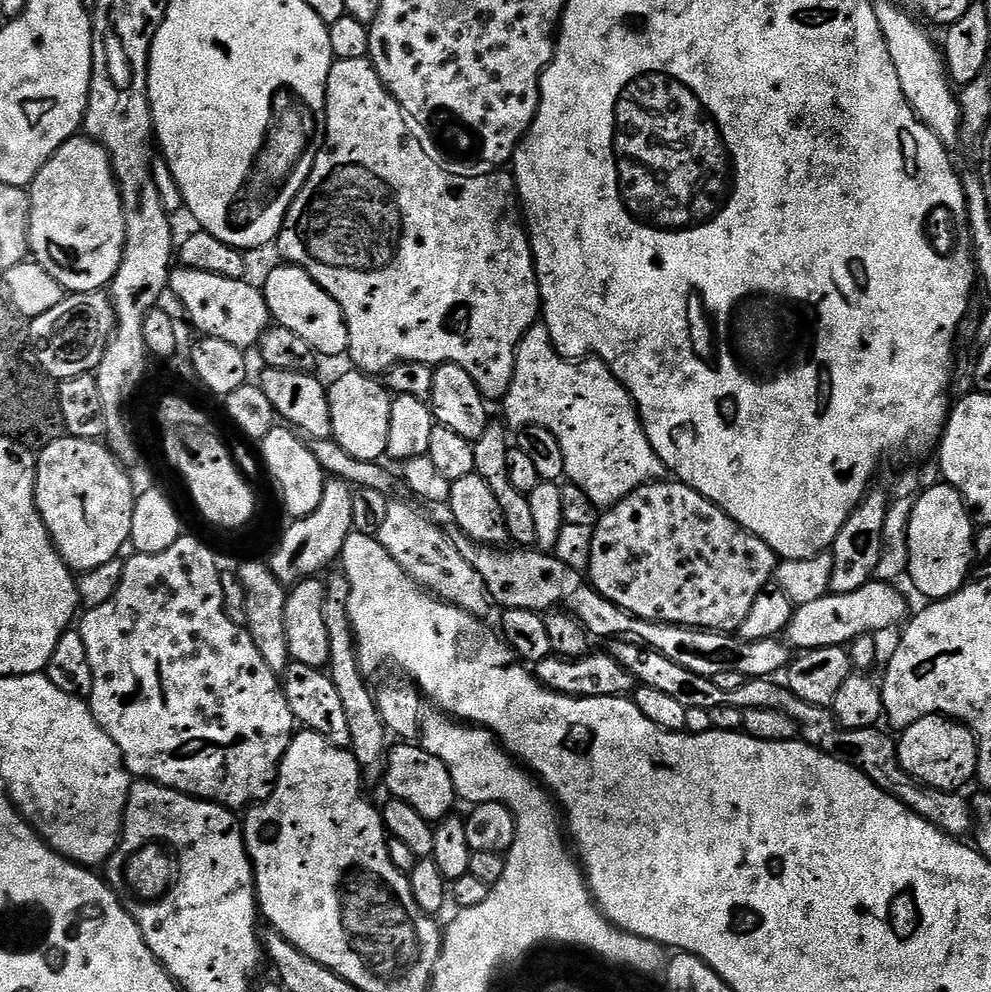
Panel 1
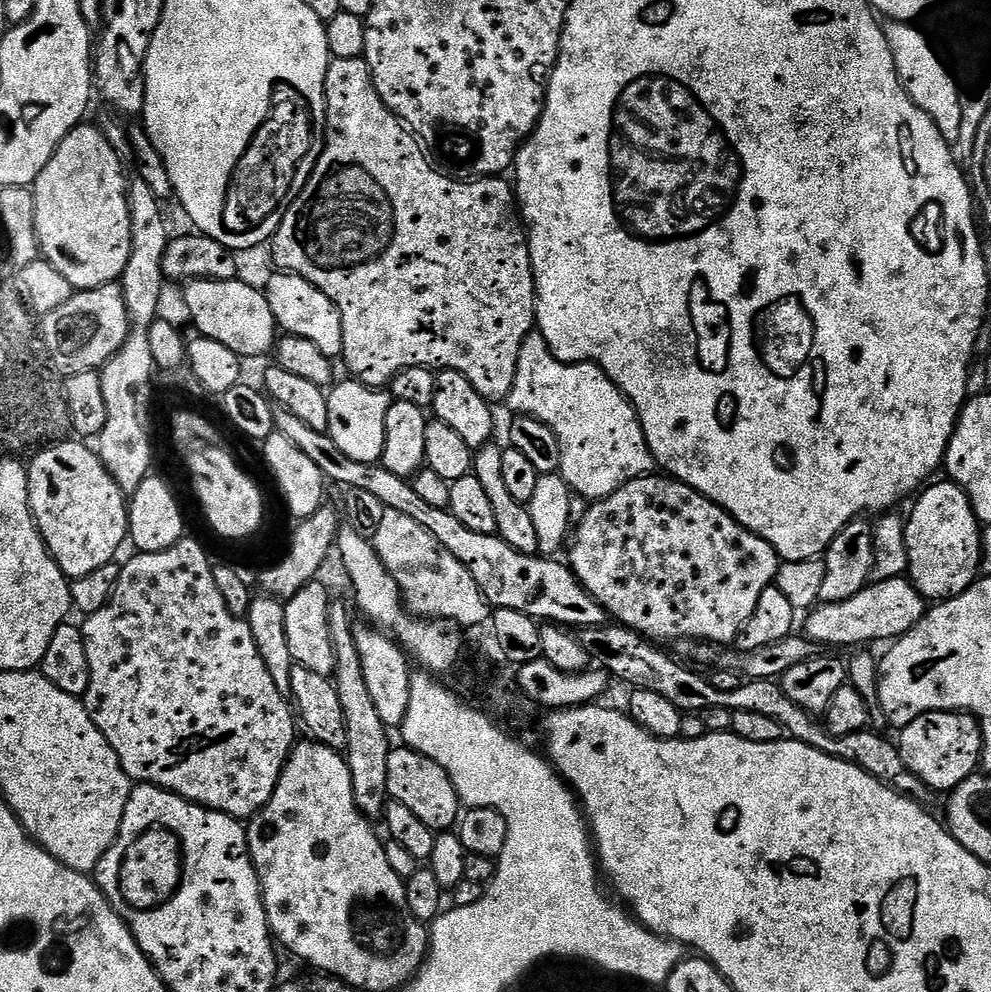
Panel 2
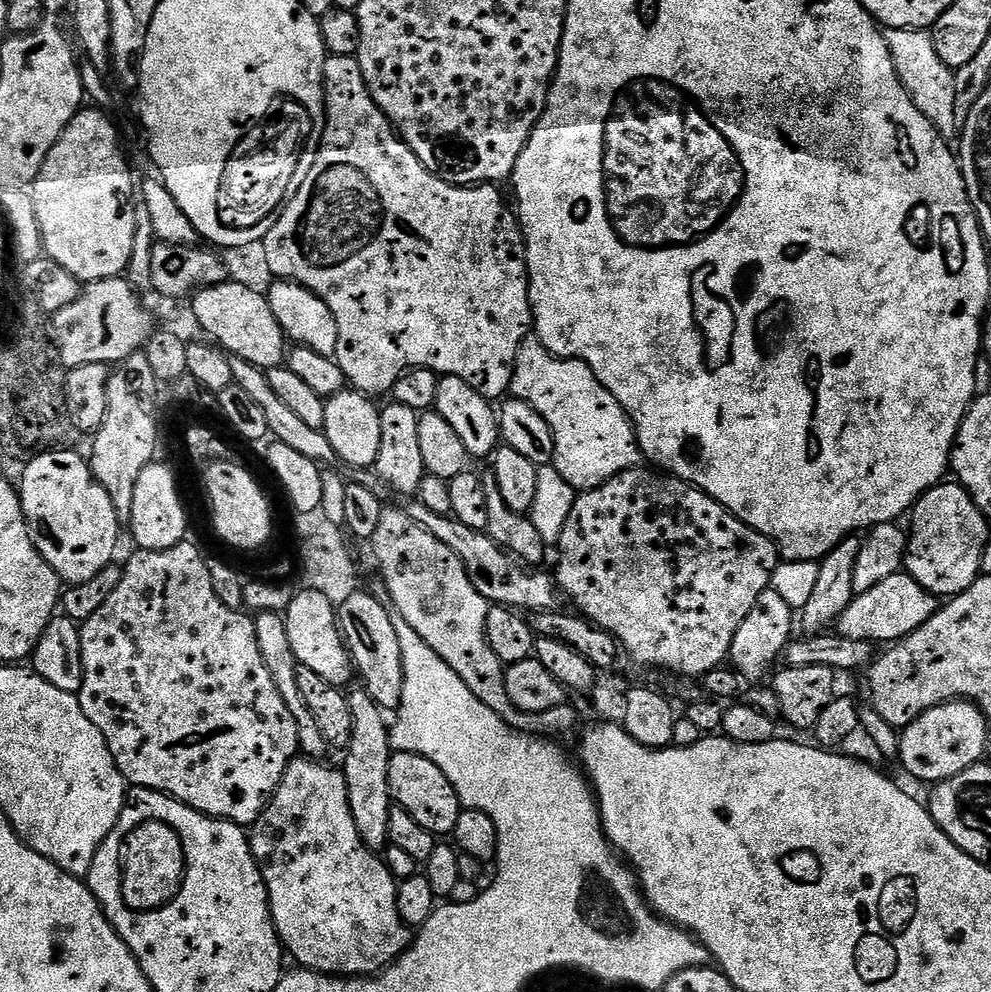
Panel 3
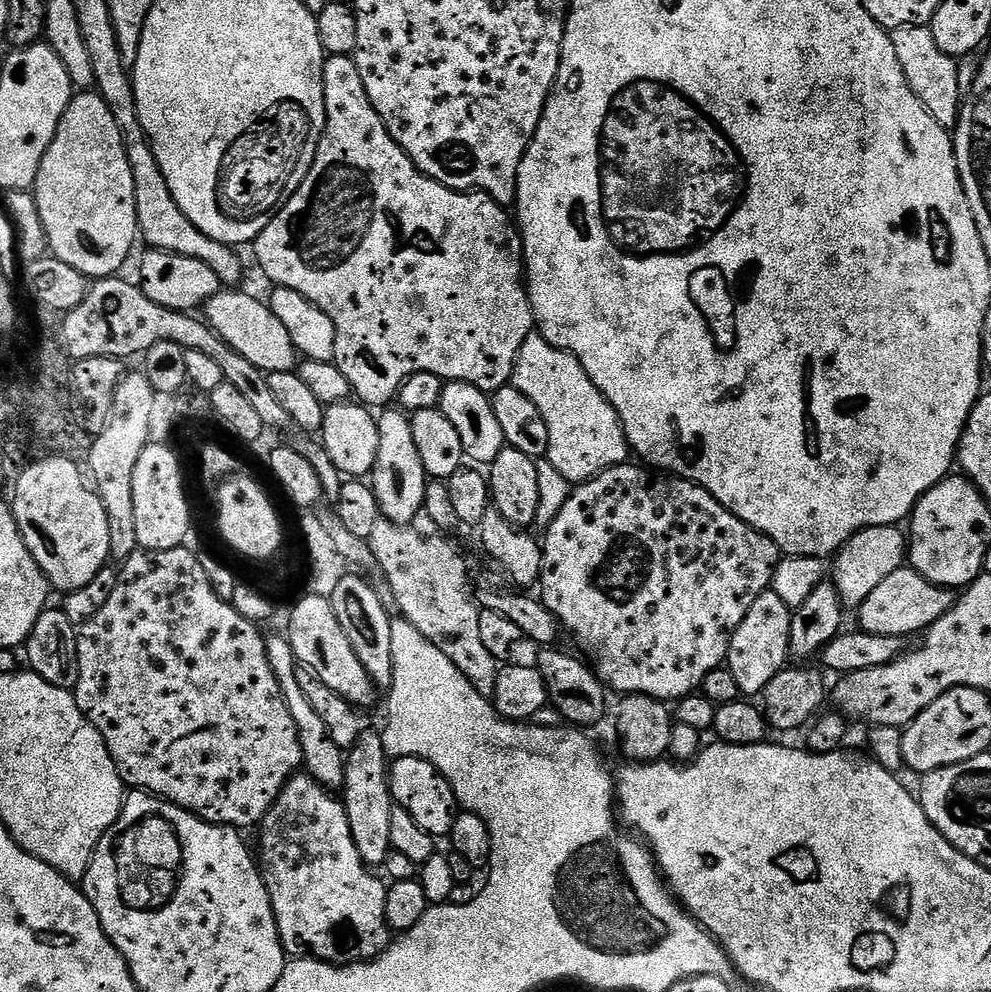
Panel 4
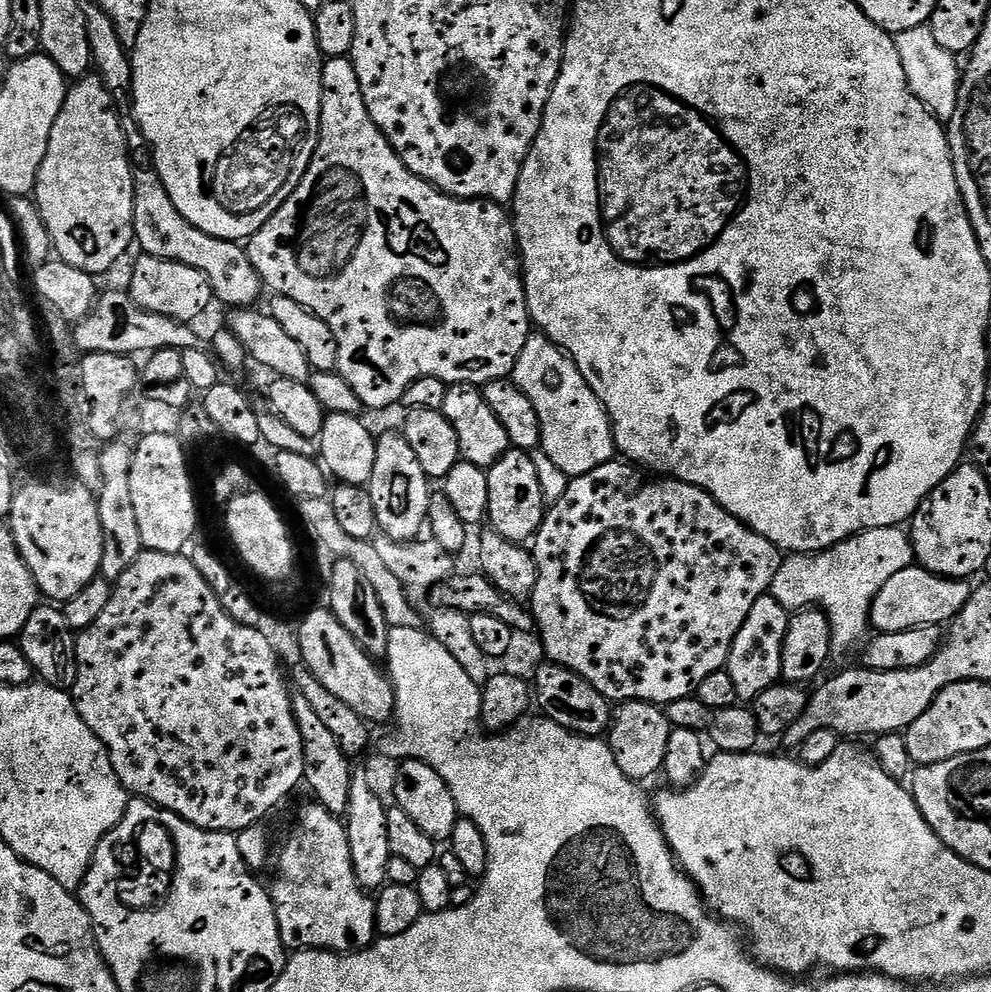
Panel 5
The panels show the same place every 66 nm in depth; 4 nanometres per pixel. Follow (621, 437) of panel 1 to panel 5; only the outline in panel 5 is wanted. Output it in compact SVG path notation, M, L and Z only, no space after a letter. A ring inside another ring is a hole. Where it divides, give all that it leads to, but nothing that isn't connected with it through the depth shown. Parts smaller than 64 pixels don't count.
M543 334L529 335L510 377L538 410L542 449L569 478L590 474L617 455L612 419L572 357Z

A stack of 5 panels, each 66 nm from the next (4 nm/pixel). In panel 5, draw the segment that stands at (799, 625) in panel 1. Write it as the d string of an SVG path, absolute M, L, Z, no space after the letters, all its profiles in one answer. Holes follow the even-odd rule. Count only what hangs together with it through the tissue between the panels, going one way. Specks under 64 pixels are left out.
M921 566L898 570L898 574L894 574L894 578L890 578L882 590L878 590L878 598L874 598L871 627L877 633L882 633L914 630L927 624L947 625L956 619L972 596L974 588L970 584L967 579L939 576Z

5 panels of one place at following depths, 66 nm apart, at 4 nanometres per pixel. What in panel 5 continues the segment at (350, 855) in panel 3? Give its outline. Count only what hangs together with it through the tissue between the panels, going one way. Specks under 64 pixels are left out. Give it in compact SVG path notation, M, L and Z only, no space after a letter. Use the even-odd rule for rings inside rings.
M311 802L296 816L296 825L280 852L276 881L270 884L278 930L288 950L318 948L321 952L361 952L377 939L375 899L358 882L350 856L350 842L345 821L319 802Z

